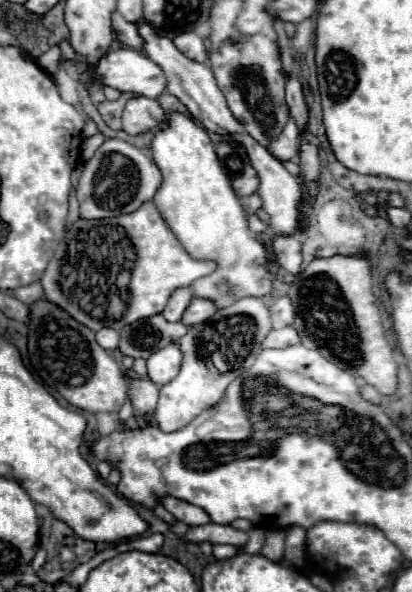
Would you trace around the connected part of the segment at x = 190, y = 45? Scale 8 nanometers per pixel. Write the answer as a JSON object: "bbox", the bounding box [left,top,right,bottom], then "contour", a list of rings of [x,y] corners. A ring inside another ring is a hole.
{"bbox":[174,32,208,62],"contour":[[[194,32],[178,34],[178,38],[174,38],[174,46],[184,56],[188,56],[190,60],[196,60],[196,62],[206,62],[208,60],[208,54],[206,54],[206,48],[204,48],[204,40]]]}

